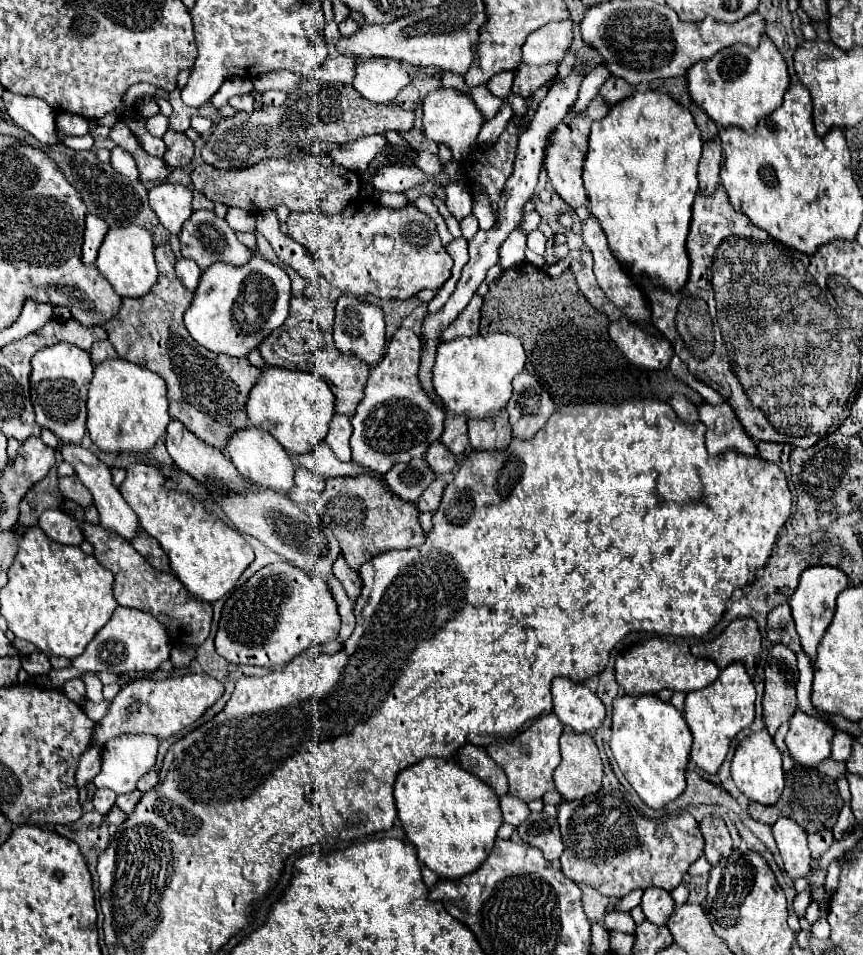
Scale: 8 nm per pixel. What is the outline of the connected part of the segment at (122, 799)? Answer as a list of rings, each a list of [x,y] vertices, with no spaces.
[[[134,789],[132,793],[118,795],[118,797],[116,797],[116,805],[118,805],[124,813],[132,813],[132,811],[134,811],[134,807],[136,807],[136,803],[140,801],[140,797],[142,797],[142,793],[140,793],[138,789]]]

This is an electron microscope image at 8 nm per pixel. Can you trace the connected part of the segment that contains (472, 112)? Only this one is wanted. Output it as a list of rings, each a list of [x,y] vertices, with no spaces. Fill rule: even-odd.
[[[436,89],[424,99],[424,133],[434,143],[444,143],[452,149],[454,159],[460,163],[476,149],[476,137],[486,119],[476,107],[474,99],[466,91],[458,89]]]

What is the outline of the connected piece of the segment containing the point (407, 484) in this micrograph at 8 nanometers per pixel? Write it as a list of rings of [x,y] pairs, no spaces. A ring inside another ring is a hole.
[[[412,459],[410,463],[406,463],[406,467],[404,463],[396,463],[384,477],[390,489],[398,497],[416,503],[422,491],[436,479],[436,473],[430,469],[426,459]],[[404,469],[406,469],[406,477],[404,477]]]

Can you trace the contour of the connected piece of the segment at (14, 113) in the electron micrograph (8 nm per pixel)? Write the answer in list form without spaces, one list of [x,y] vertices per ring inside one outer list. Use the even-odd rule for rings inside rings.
[[[4,91],[2,101],[6,105],[6,113],[12,117],[16,125],[36,137],[42,145],[60,145],[62,141],[56,135],[56,113],[38,97],[24,97]]]

